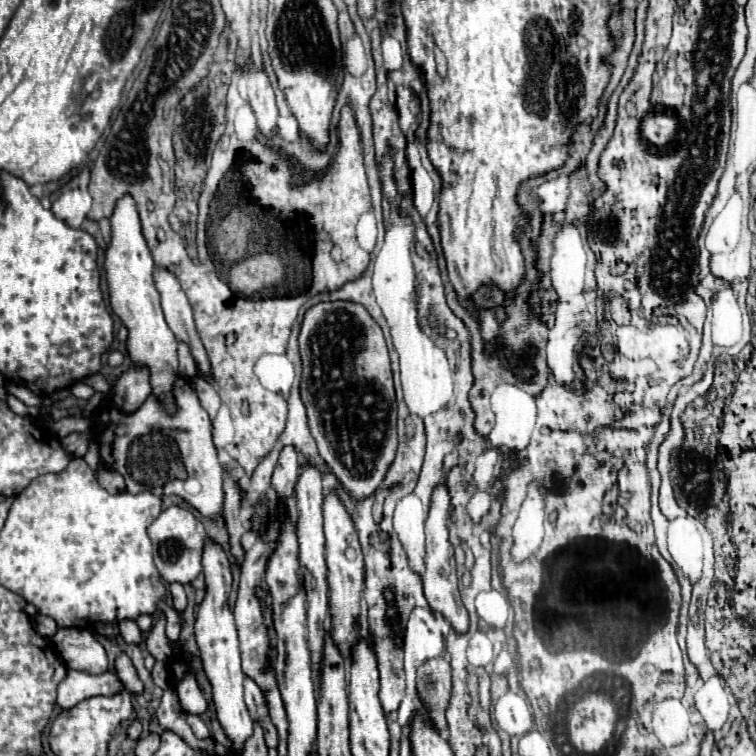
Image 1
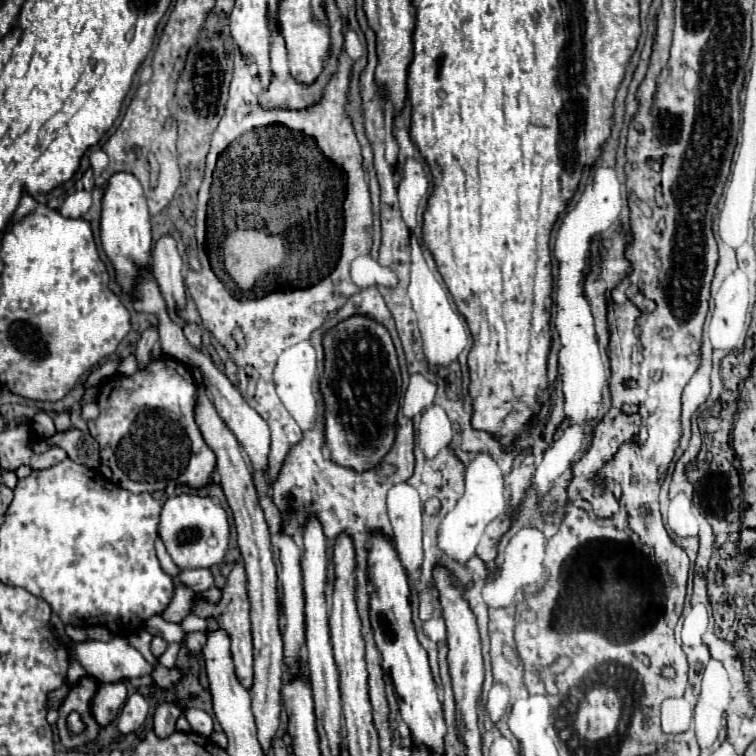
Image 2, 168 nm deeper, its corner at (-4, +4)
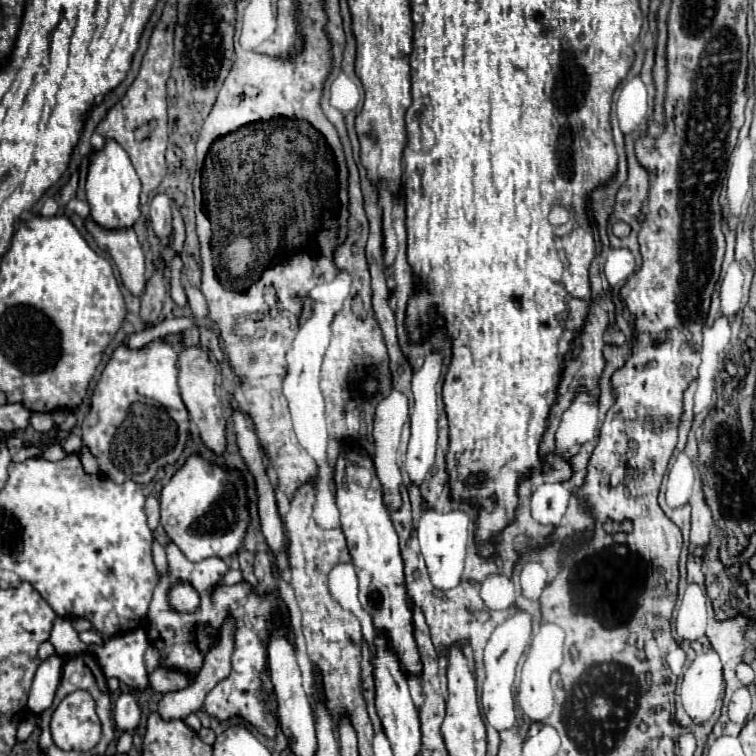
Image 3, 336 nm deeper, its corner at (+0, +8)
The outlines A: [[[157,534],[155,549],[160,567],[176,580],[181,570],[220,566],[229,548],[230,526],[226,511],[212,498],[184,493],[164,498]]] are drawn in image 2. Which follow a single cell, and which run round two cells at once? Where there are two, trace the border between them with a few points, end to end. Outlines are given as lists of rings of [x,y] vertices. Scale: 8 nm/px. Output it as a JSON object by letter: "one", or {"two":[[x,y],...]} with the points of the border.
{"A":{"two":[[159,536],[167,554],[181,569]]}}

